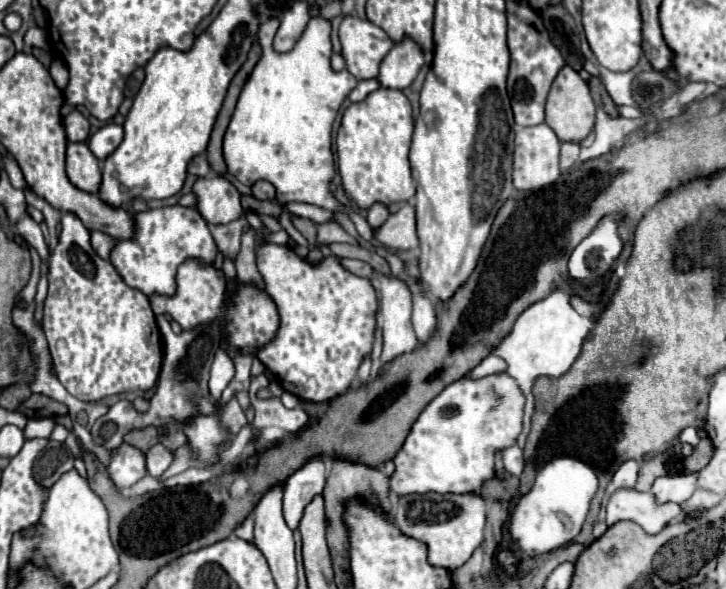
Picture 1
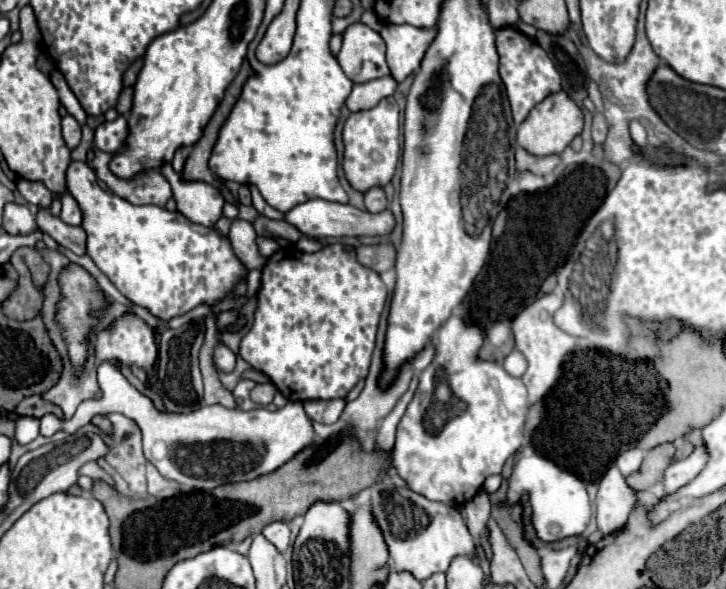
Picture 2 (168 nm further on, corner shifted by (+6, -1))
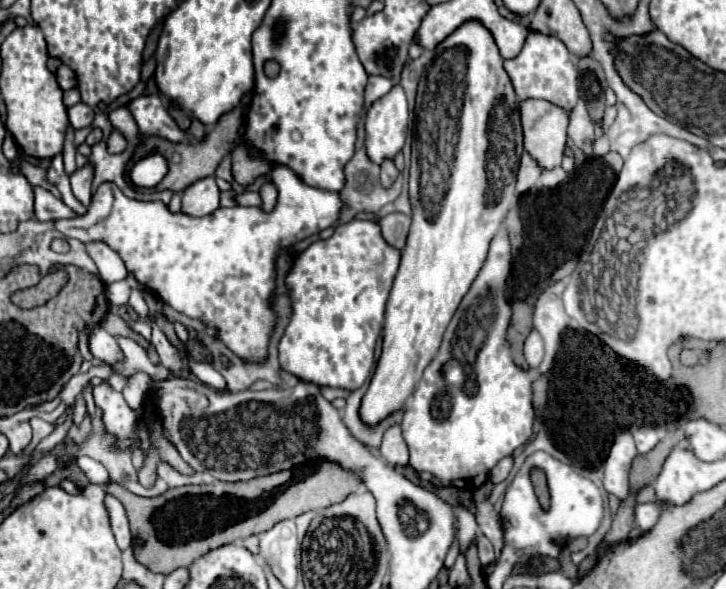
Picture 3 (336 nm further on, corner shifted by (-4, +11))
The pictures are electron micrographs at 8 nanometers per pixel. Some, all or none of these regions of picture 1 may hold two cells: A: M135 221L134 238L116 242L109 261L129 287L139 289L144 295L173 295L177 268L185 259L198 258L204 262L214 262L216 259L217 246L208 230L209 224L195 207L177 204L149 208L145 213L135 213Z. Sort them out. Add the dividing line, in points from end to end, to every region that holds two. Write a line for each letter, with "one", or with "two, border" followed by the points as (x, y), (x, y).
A: one

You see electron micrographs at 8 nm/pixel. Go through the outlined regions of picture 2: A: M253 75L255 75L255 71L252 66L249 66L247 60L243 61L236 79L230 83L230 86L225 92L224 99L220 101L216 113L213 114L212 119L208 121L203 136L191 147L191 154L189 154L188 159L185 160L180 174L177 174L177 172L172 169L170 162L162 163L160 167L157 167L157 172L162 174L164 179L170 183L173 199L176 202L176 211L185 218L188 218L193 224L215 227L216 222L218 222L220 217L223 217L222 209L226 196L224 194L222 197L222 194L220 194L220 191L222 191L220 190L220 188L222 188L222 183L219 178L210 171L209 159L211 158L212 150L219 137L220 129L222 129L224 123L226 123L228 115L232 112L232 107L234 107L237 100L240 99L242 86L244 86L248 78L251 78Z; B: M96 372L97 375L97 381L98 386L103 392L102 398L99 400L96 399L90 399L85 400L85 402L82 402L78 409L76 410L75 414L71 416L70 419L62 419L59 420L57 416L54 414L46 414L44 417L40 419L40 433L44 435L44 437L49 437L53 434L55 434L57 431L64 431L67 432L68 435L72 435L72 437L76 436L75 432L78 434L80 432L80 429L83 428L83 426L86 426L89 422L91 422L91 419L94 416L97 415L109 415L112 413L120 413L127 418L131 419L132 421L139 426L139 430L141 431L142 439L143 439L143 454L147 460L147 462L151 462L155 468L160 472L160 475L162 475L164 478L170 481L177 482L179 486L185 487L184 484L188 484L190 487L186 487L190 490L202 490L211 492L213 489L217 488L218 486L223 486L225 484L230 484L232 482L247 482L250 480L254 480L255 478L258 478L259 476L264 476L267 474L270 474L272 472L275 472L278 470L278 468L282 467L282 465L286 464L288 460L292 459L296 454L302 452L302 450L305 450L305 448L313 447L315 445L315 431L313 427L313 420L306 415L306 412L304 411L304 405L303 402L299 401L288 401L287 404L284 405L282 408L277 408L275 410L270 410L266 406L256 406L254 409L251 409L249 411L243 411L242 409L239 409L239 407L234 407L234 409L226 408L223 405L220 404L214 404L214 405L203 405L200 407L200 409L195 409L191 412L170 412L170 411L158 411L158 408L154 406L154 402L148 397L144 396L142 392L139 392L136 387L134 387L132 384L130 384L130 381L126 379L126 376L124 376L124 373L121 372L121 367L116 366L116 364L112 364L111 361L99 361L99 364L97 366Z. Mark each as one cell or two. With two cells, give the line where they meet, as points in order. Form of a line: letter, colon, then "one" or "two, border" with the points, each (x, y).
A: two, border (179, 174), (185, 180), (206, 181), (219, 188)
B: one

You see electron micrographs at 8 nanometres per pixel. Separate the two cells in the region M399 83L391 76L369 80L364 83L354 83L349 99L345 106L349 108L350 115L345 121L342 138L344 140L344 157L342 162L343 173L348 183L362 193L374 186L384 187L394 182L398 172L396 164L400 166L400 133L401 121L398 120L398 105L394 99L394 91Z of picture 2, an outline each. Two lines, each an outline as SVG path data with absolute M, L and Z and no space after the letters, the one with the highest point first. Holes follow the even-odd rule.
M391 75L383 76L380 79L369 80L369 82L354 83L345 106L349 108L350 113L371 110L383 98L393 96L397 87L399 87L399 83Z
M393 96L383 98L375 108L350 113L345 121L342 138L344 140L344 157L342 162L343 173L348 183L362 193L374 186L384 187L394 182L398 172L396 164L400 166L400 133L401 121L398 120L398 105Z

